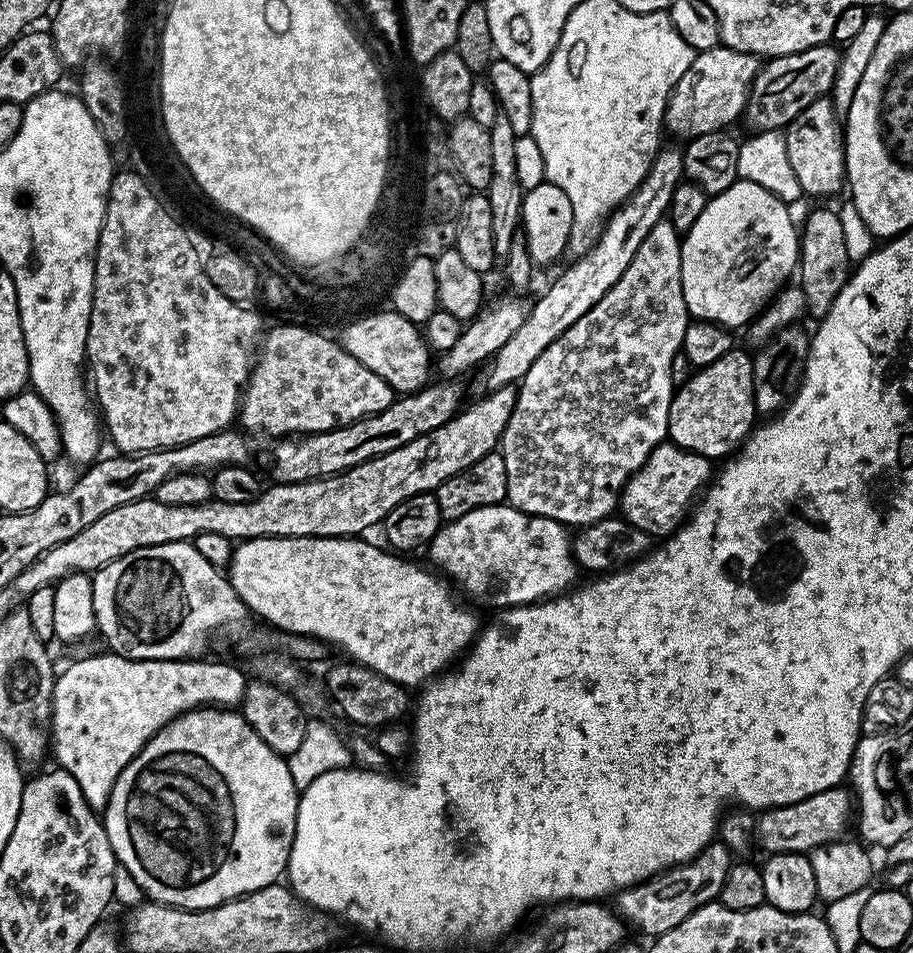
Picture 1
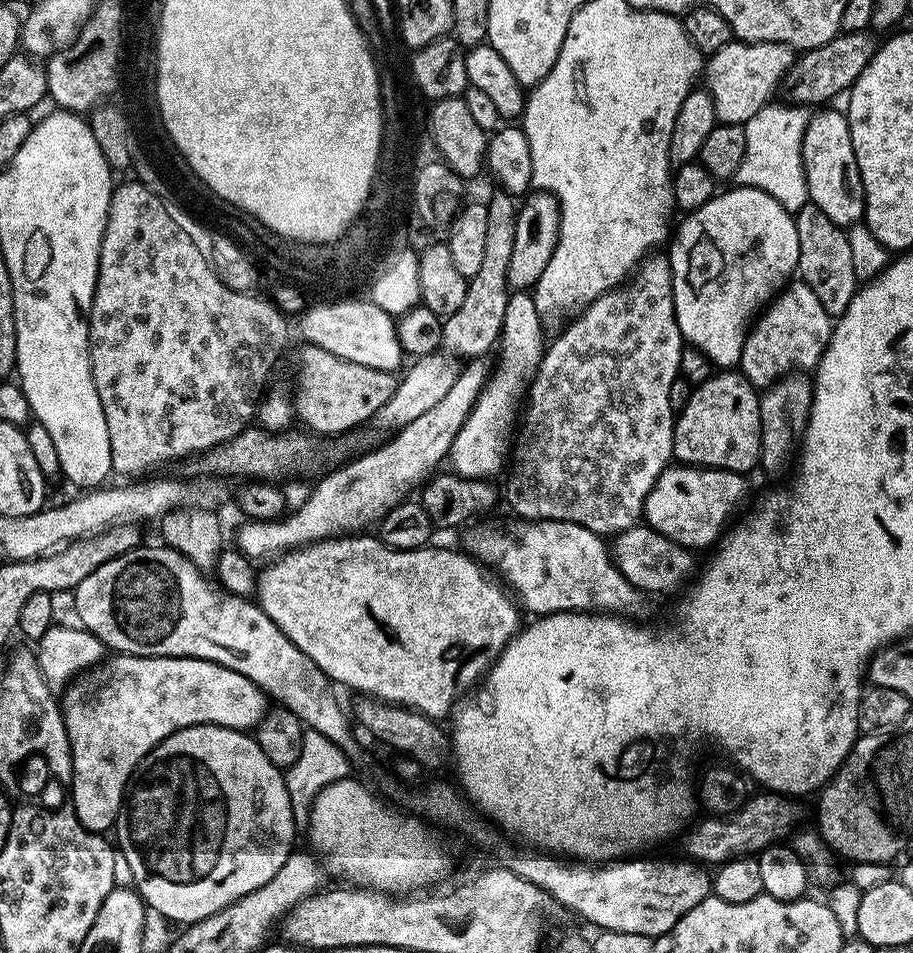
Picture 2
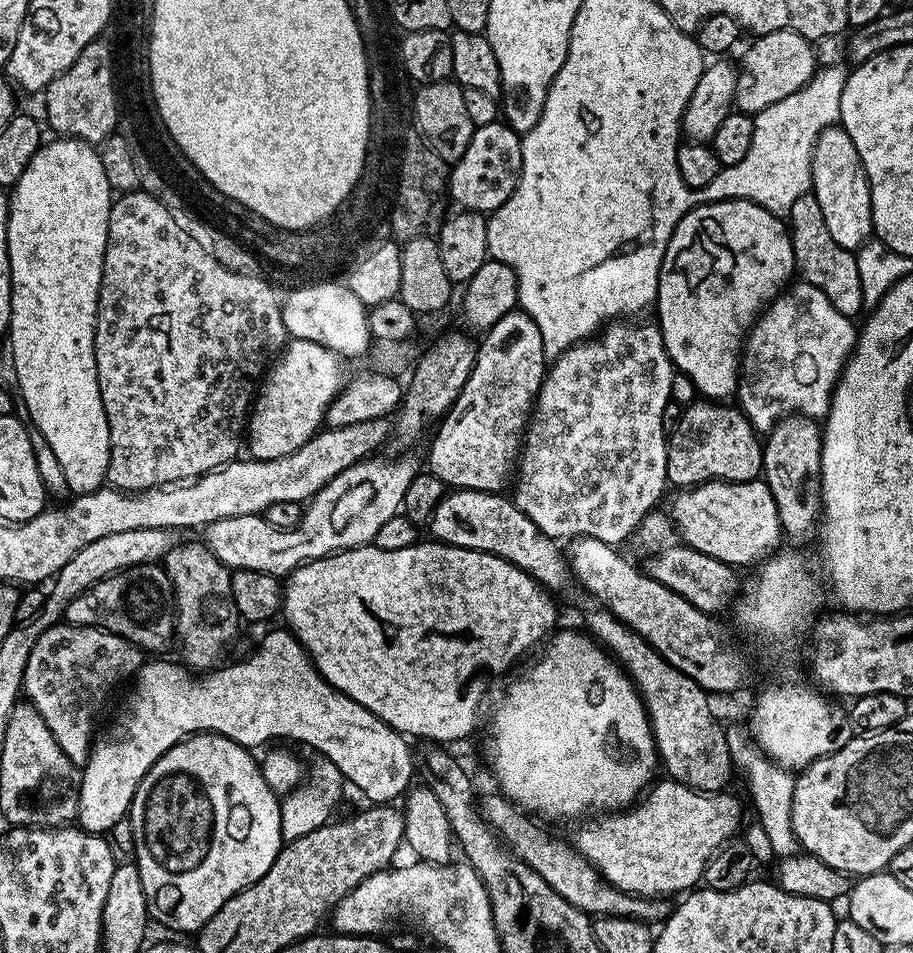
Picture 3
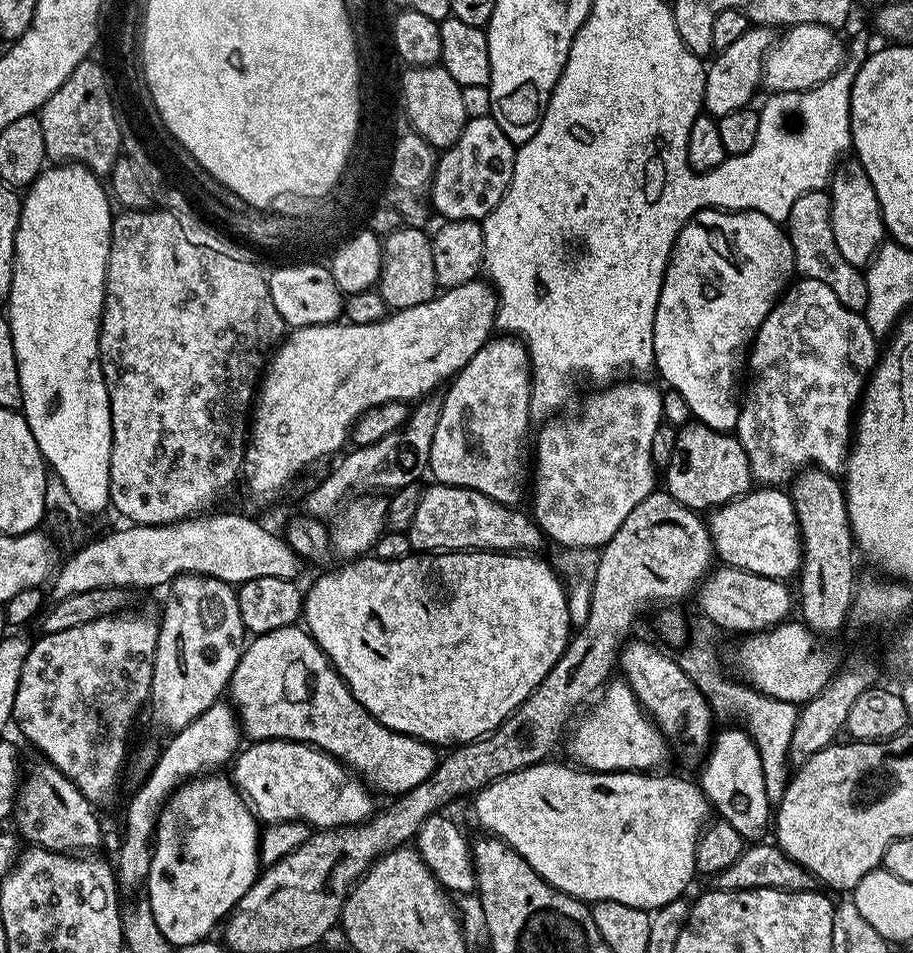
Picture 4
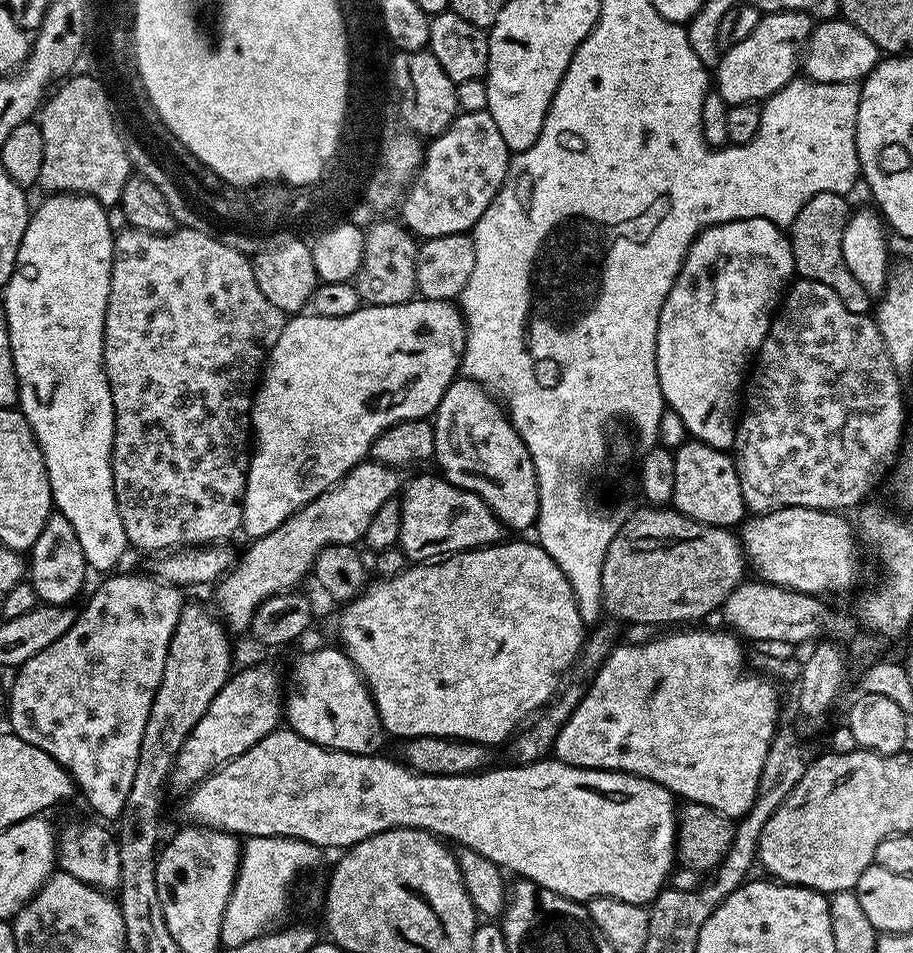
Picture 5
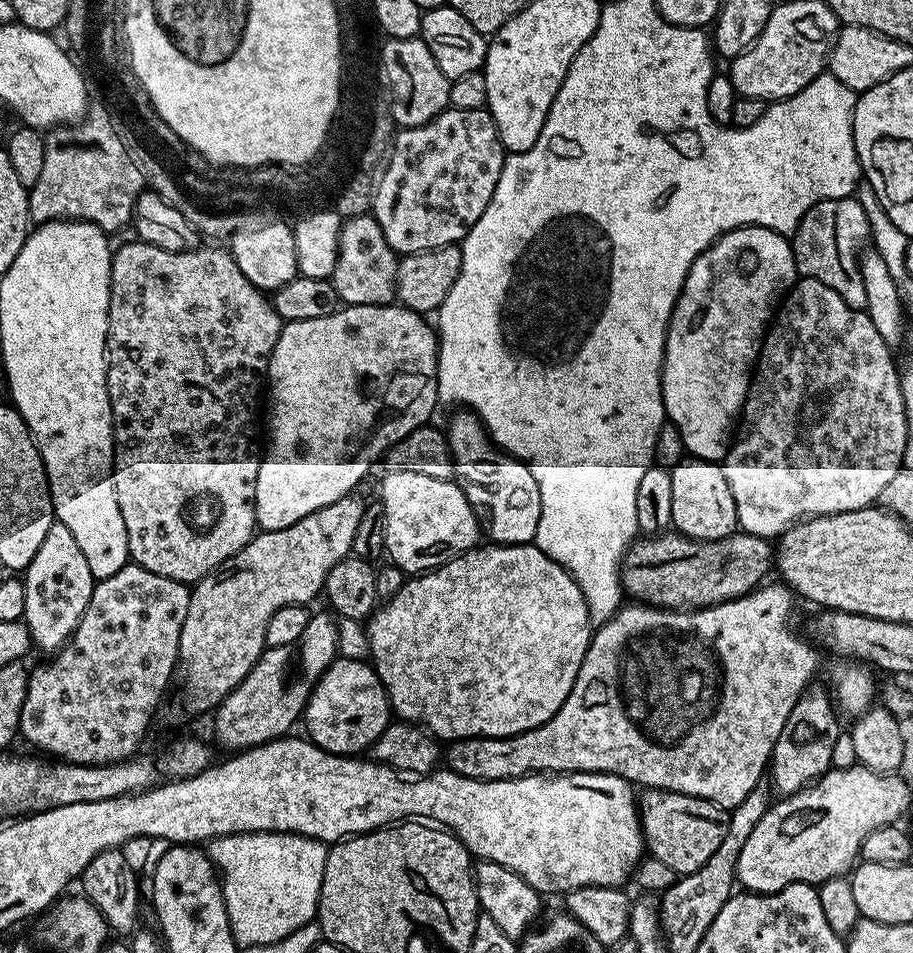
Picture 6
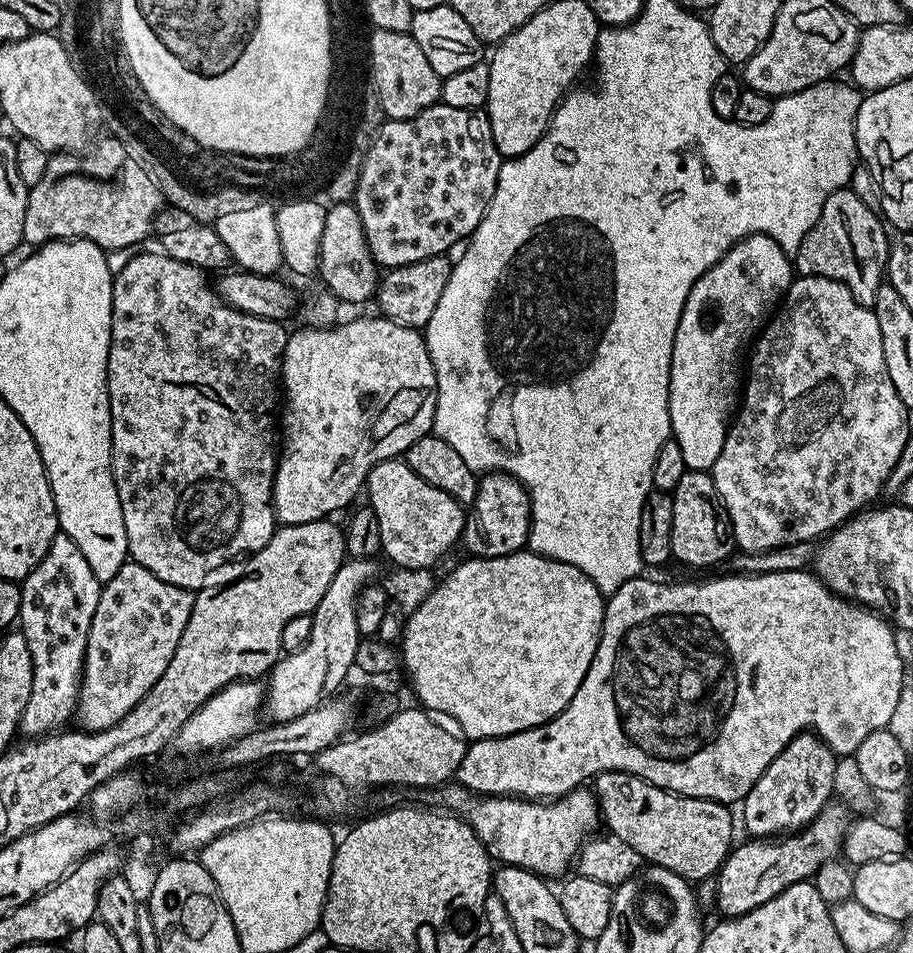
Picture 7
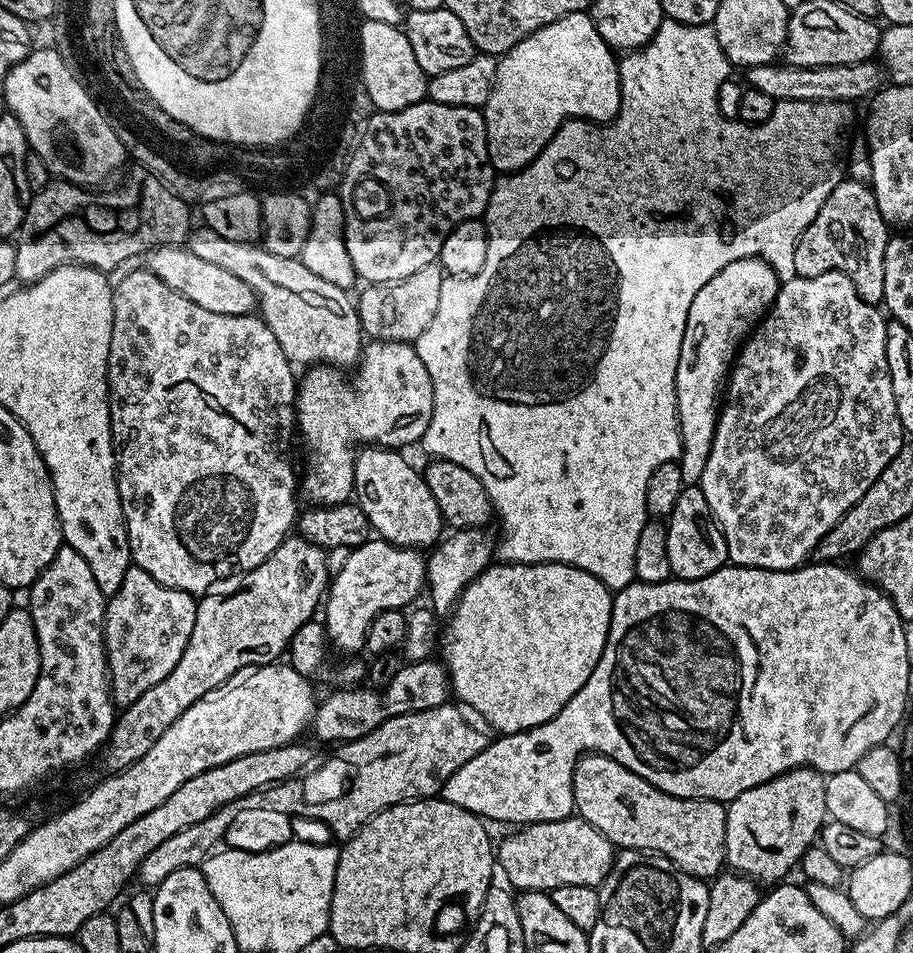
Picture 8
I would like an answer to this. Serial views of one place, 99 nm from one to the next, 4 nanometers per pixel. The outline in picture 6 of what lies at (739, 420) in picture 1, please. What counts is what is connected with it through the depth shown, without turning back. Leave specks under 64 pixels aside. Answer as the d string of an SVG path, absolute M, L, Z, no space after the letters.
M685 458L671 468L670 514L672 528L691 540L721 540L737 531L736 507L719 463Z

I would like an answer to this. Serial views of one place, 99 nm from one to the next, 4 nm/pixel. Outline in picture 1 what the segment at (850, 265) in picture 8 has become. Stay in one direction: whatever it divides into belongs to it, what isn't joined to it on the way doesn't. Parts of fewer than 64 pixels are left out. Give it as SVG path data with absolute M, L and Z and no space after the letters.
M816 208L808 217L802 220L802 235L800 236L800 259L798 261L798 280L799 288L804 291L804 303L807 315L813 316L813 321L820 319L830 310L834 298L842 290L842 286L847 282L850 275L850 261L846 254L846 242L842 239L842 222L840 221L839 211L828 208Z

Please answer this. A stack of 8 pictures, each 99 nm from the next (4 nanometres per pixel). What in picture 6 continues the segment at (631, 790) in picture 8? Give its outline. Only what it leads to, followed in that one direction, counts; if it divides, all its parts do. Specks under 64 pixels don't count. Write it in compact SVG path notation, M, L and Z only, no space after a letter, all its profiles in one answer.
M644 788L639 793L638 804L642 809L647 851L681 877L702 870L726 837L729 813L709 800L661 788Z

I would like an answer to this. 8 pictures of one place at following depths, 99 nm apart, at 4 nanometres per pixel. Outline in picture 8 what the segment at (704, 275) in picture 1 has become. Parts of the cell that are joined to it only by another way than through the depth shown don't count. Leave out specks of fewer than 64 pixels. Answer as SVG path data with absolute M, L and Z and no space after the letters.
M738 258L738 262L730 262L730 266L722 266L722 270L718 270L718 274L714 274L698 294L694 294L694 302L690 302L676 375L676 413L682 438L678 463L686 486L700 483L702 470L706 470L706 458L710 458L710 446L714 446L722 397L732 366L746 334L755 332L760 321L767 316L780 292L781 283L776 271L762 258Z

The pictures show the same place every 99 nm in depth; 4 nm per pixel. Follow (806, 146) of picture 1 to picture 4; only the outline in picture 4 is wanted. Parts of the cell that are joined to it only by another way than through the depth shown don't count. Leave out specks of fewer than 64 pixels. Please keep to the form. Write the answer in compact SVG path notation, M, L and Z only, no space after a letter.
M859 162L851 163L837 167L832 174L830 181L832 225L834 226L834 242L838 242L838 250L842 250L842 258L846 258L846 262L850 262L854 267L863 269L878 250L878 246L884 243L886 229L878 194L874 194L874 186L866 170Z

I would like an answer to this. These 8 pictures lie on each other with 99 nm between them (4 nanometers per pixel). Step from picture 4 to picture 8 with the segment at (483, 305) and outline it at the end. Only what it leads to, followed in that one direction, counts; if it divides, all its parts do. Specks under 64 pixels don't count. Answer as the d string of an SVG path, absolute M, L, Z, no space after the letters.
M372 340L363 345L358 363L355 365L356 377L352 380L352 385L348 385L339 376L337 369L332 366L312 366L307 369L305 376L301 375L296 389L296 427L299 435L304 435L304 452L308 455L308 461L302 464L302 496L309 501L312 506L327 506L329 504L343 504L353 495L354 492L354 462L356 454L361 446L379 446L381 448L391 448L393 450L404 450L407 444L419 445L426 434L426 426L430 426L430 418L434 410L434 386L430 378L430 370L426 370L426 362L418 358L415 347L406 342L394 342L393 340Z

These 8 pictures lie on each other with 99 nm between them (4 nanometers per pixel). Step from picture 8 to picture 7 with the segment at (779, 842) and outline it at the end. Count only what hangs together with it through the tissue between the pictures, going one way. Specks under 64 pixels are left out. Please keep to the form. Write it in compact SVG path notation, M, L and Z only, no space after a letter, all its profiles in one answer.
M811 731L800 733L766 766L762 778L754 782L754 786L744 795L744 828L752 838L776 838L781 834L791 834L805 828L819 812L823 812L826 805L833 799L834 770L838 757L819 736Z

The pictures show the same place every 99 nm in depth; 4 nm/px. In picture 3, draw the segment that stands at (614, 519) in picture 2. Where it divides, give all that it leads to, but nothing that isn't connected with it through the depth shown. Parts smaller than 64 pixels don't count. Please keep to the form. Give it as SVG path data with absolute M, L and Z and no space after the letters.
M620 318L615 322L605 324L600 329L598 338L589 338L578 344L573 344L562 355L551 361L550 367L545 371L544 381L536 396L532 415L522 441L522 451L518 457L518 471L514 476L514 484L516 480L514 499L518 510L522 510L522 514L526 514L526 518L530 518L530 522L534 522L534 526L538 526L538 530L542 530L550 537L579 538L589 536L613 546L620 546L627 536L629 539L635 533L636 528L648 517L649 512L659 505L656 503L659 502L660 495L663 494L664 488L666 489L668 484L668 442L670 436L664 431L662 410L666 410L666 402L672 398L674 365L664 345L659 323L632 323L636 322Z

